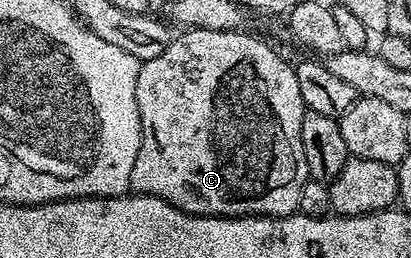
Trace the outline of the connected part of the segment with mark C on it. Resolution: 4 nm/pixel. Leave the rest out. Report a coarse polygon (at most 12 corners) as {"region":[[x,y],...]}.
{"region":[[190,28],[141,63],[130,188],[290,216],[296,69]]}

